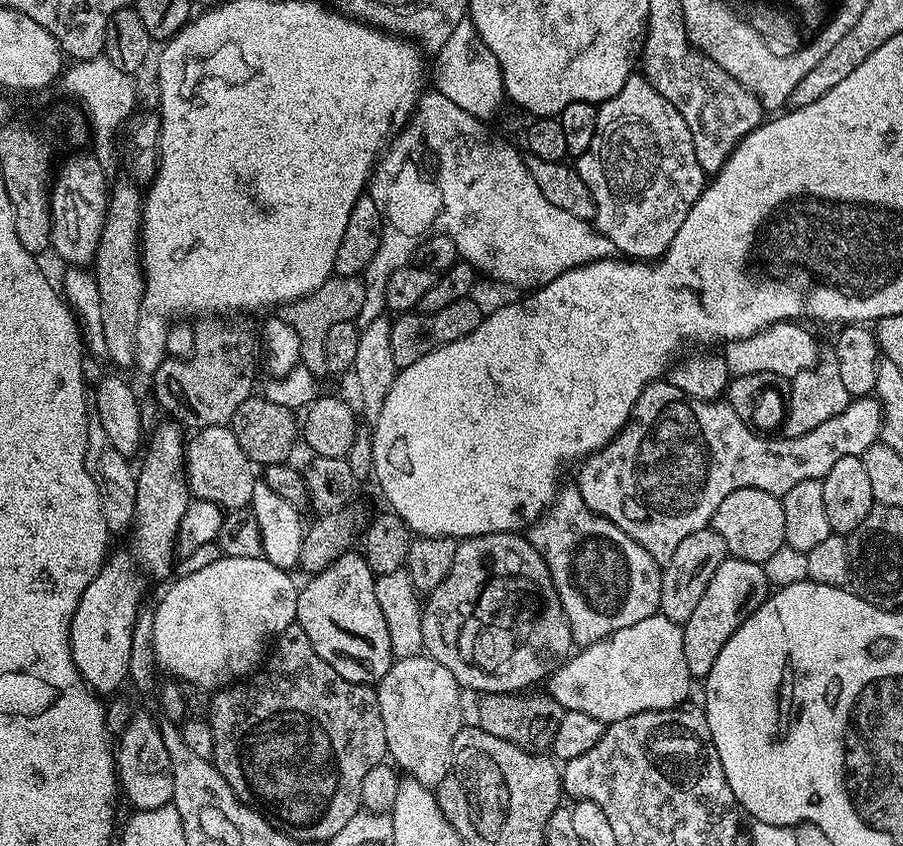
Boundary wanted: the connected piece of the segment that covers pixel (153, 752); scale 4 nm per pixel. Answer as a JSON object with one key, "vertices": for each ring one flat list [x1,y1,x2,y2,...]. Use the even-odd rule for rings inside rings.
{"vertices":[[133,715,124,730,119,733,114,748,118,788,136,810,154,810,172,803,174,774,170,770,170,754,162,742,160,724,148,716]]}

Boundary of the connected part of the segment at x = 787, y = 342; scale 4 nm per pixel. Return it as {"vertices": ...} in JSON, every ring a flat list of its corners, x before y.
{"vertices":[[781,322,763,328,741,340,729,340,723,345,722,355,733,377,756,376,764,372,769,377,791,378,802,370,812,368,818,359,816,340,800,322]]}

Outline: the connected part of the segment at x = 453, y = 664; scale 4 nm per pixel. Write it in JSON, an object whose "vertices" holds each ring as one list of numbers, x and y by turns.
{"vertices":[[495,532,485,536,470,536,461,539,456,546,454,554,454,566,450,566,450,574,437,586,432,593,423,601,420,614,420,625,422,626,423,651,429,656,433,656,454,678,460,683,461,689,473,688,476,694,516,694,519,688,528,688,531,684,543,681,552,675,554,669,565,659,569,653,568,644,573,643,572,631,568,625,568,620,560,608,560,600,556,596,556,588,552,584,552,579,548,573,546,562,540,556,540,552,529,541,515,532]]}

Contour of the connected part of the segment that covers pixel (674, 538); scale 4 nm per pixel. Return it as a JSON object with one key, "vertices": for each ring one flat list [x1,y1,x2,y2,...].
{"vertices":[[664,378,646,385,638,394,638,400,634,402,632,412,629,413,628,420,623,428,603,448,599,448,598,451,592,453,579,465,579,468,581,468,578,487,582,494,582,502,586,502,586,506,590,511,606,517,610,522,614,522,614,526,618,526,626,535,634,538,634,542,641,544,655,560,667,562,670,554,674,554,678,542,682,542,682,538,694,534,694,530,702,530,711,525,712,515,716,513,718,506,722,506,722,498,726,498,726,494,734,494,734,490,742,490,743,488,757,488,758,490,766,490,766,494,774,494,783,498,791,488,798,486,798,482,823,480,824,475,830,470,830,466,834,466,834,462,838,462,838,458,846,458,847,456,863,457,864,451,880,440,882,413,880,401,875,398,853,399,842,414,830,418,830,422,822,422,822,426,818,426,818,430,801,436,779,438,780,440,771,440,773,438,771,435,761,434,759,431,753,430,737,409,734,410,730,405,722,403,719,399,700,400,697,397,688,396,677,386,669,384,667,379]]}

